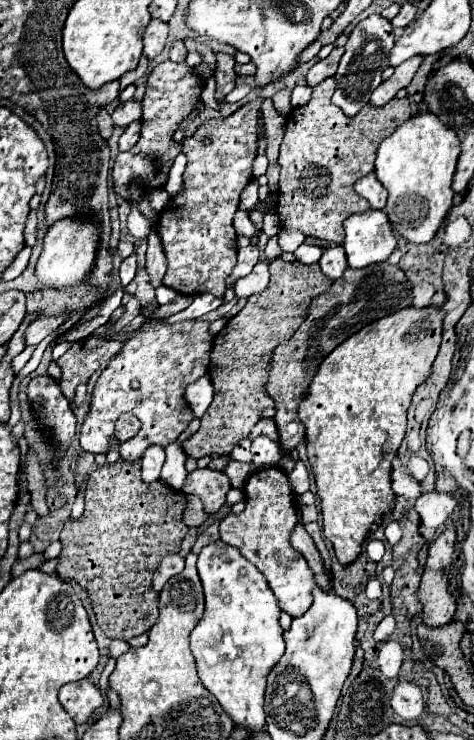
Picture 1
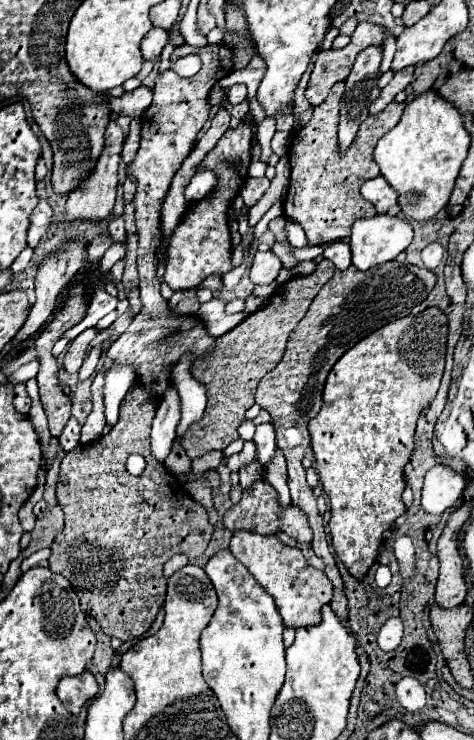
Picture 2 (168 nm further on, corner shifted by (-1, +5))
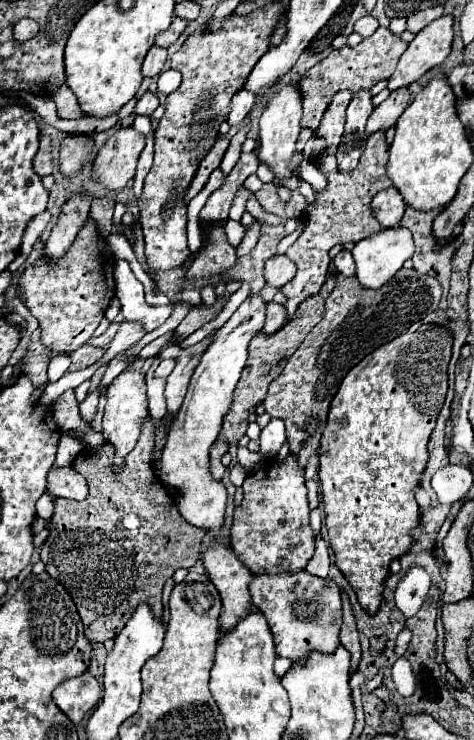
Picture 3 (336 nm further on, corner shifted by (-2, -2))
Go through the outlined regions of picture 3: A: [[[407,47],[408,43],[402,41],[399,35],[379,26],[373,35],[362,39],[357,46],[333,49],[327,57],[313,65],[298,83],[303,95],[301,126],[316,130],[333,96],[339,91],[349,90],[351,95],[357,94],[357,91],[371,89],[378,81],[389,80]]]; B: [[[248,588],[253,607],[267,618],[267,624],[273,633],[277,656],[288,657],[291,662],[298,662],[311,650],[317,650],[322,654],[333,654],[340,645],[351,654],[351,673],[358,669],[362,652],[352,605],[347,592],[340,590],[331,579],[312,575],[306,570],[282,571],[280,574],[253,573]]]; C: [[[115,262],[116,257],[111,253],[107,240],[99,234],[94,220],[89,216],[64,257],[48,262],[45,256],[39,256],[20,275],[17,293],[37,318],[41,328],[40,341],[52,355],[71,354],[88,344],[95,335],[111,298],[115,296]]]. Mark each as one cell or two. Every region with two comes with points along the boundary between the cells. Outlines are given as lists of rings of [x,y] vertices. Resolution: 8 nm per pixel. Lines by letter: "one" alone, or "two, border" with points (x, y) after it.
A: one
B: two, border (342, 591), (339, 595), (341, 601), (339, 644)
C: one

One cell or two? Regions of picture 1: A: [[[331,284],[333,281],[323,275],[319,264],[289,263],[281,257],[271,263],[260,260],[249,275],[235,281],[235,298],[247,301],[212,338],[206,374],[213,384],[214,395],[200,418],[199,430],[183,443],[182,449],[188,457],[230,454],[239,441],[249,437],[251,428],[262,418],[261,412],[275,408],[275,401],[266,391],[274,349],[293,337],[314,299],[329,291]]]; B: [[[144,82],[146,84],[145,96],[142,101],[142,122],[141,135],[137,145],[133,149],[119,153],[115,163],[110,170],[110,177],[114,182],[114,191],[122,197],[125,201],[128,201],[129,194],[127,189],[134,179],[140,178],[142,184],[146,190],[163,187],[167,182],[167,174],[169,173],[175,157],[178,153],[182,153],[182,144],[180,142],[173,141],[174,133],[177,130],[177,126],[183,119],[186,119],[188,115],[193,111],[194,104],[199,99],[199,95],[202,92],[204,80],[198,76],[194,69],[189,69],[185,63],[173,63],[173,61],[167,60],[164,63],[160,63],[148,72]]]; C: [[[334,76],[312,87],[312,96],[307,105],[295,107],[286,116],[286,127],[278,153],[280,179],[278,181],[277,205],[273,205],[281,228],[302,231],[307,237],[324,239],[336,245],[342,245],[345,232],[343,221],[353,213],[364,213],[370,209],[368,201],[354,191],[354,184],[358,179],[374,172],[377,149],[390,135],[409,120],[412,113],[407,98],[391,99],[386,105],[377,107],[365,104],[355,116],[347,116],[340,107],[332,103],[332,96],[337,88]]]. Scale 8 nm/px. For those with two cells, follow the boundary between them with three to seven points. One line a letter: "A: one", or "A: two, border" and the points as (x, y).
A: two, border (269, 263), (269, 280), (266, 287), (261, 292), (247, 299)
B: one
C: one

